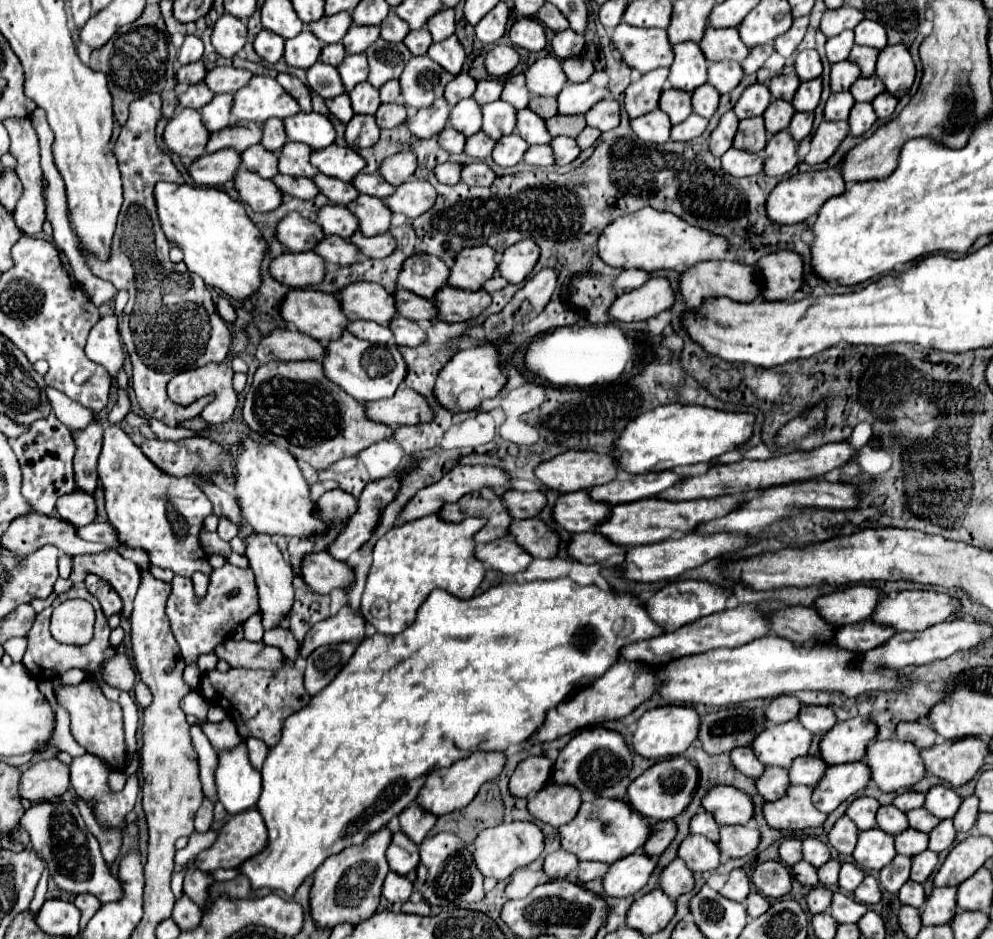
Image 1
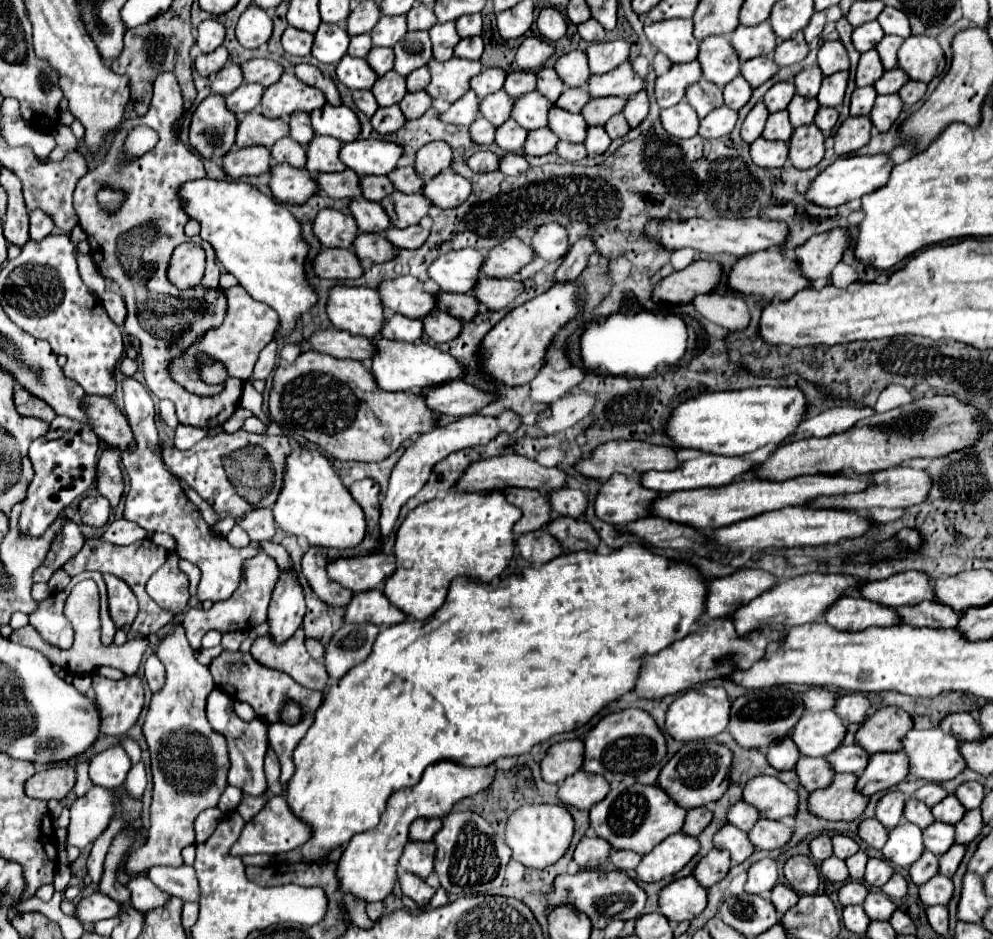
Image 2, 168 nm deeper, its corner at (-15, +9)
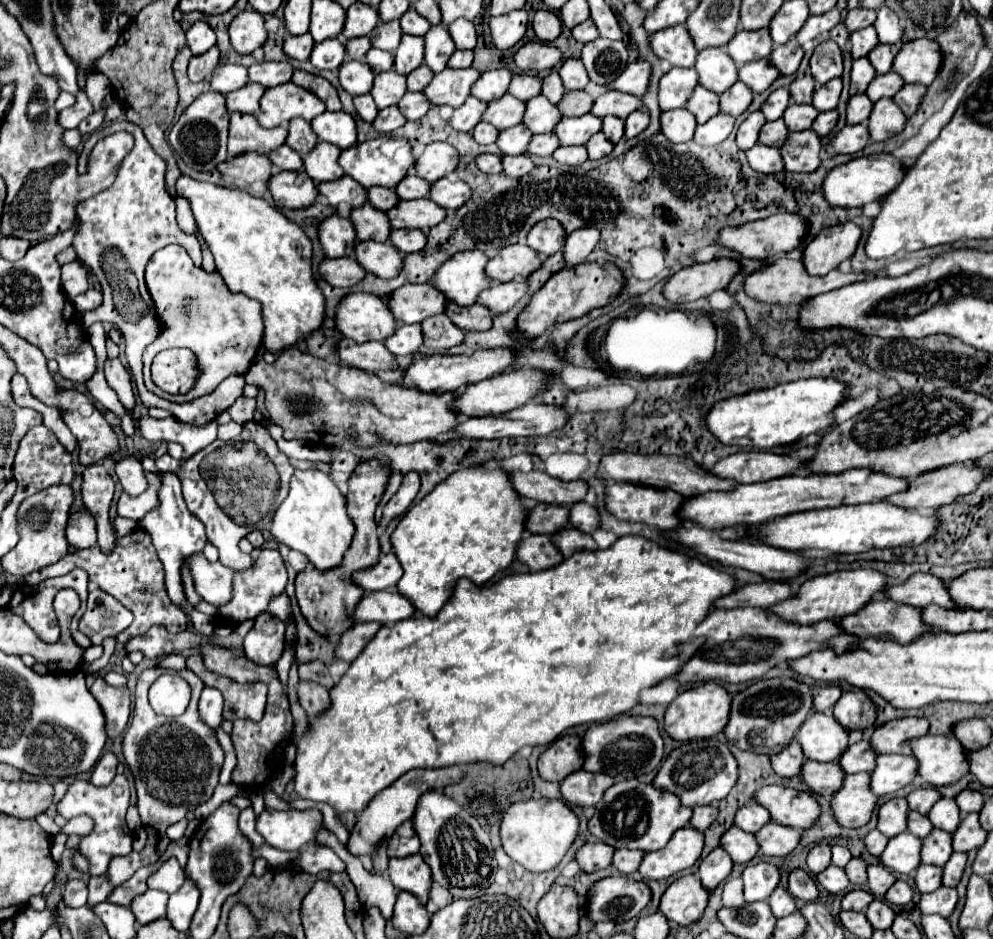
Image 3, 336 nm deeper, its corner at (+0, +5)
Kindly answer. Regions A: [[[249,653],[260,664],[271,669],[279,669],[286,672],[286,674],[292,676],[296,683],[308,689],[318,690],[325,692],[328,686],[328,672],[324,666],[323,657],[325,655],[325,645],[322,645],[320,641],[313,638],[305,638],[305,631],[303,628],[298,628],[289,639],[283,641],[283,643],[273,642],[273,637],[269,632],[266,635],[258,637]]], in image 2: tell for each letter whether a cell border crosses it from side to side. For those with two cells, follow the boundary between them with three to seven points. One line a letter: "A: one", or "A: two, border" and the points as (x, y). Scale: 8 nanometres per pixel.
A: two, border (305, 638), (304, 646), (306, 650), (316, 660), (321, 661)

